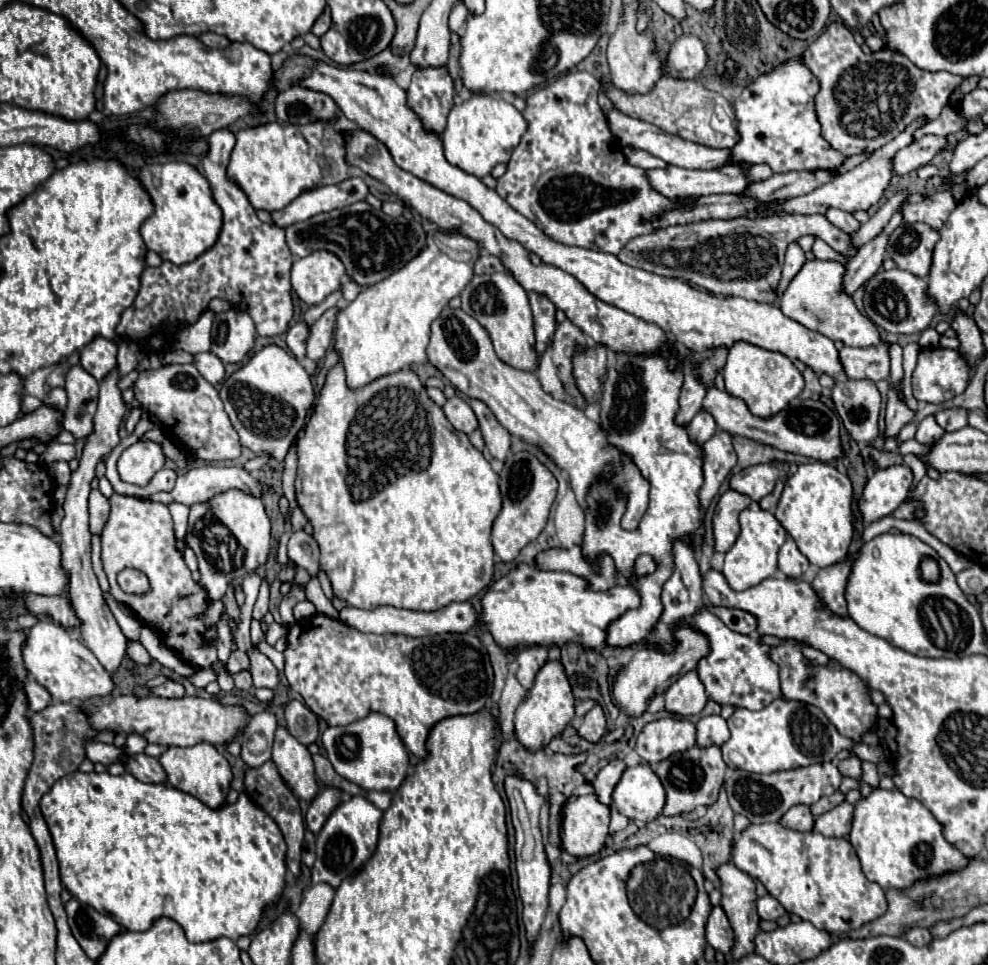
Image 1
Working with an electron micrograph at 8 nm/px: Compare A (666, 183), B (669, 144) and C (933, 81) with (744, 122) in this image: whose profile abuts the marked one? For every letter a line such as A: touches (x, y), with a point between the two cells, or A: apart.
A: touches (757, 163)
B: touches (732, 155)
C: touches (816, 109)

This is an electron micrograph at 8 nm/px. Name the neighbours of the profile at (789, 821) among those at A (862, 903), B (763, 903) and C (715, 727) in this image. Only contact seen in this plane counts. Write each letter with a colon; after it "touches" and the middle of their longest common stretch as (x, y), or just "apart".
A: touches (794, 829)
B: apart
C: apart

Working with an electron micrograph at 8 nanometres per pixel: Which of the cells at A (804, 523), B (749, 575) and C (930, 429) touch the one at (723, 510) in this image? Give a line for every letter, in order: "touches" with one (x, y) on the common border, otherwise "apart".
A: apart
B: touches (739, 525)
C: apart

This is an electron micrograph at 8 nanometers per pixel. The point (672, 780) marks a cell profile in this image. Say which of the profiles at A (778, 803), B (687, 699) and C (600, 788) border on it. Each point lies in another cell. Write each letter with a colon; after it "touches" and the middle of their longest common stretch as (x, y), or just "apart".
A: touches (724, 777)
B: apart
C: apart

